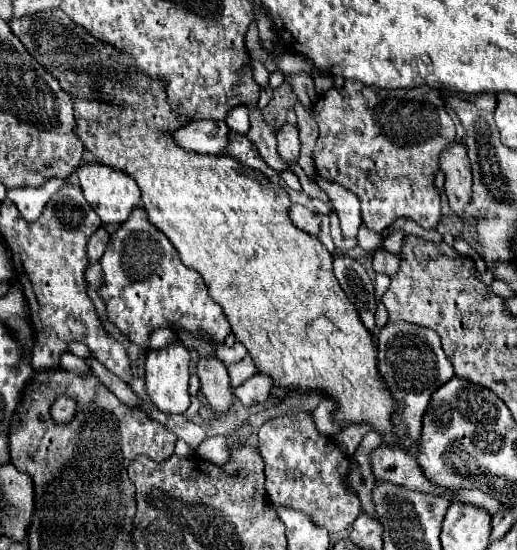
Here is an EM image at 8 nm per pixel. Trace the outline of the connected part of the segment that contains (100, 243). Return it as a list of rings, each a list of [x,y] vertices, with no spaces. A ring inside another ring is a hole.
[[[100,227],[88,241],[88,259],[90,259],[90,263],[100,261],[102,253],[106,249],[106,243],[108,243],[108,233]]]

